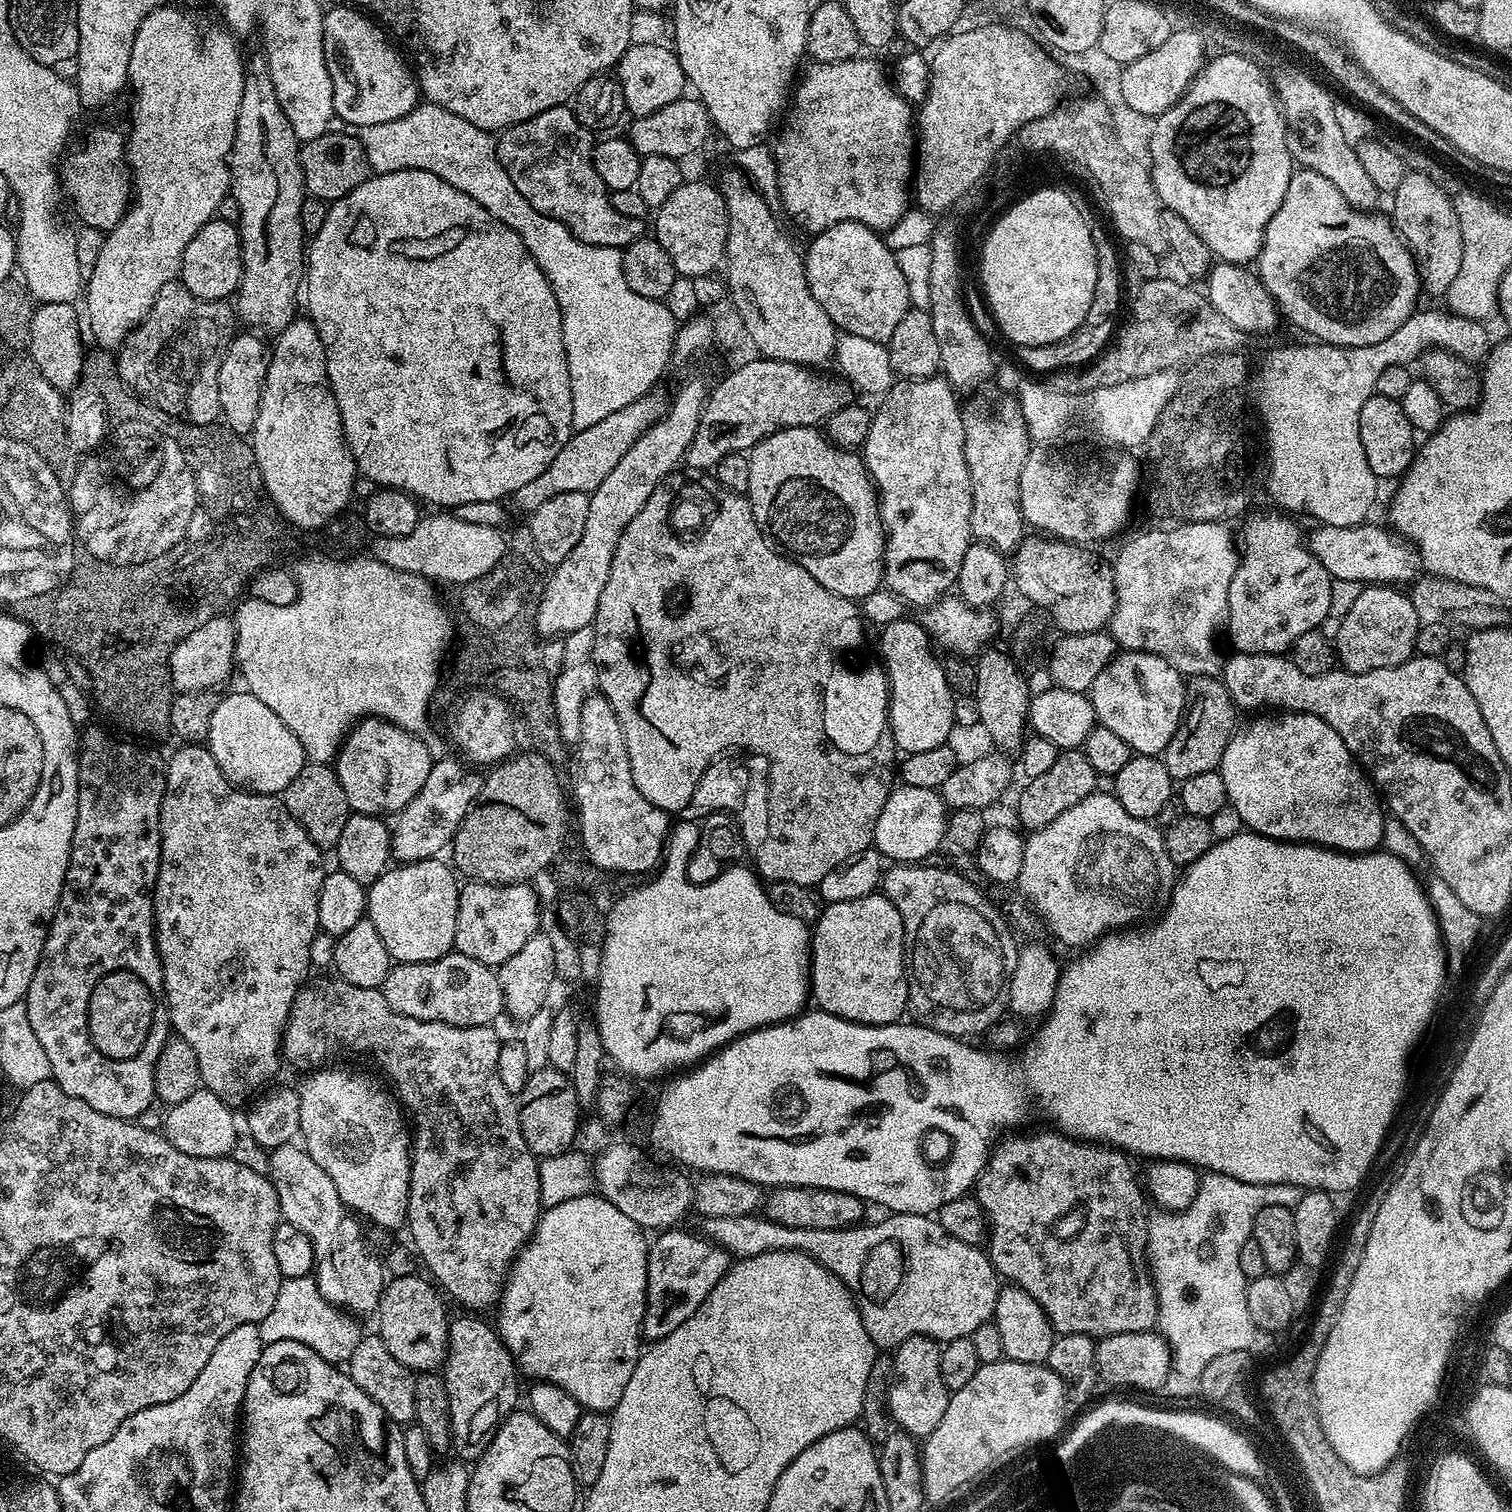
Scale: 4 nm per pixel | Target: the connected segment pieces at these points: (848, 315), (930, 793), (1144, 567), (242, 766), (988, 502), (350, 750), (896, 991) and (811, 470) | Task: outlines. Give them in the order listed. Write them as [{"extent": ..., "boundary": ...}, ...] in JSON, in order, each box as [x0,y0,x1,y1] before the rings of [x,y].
[{"extent":[803,220,913,344],"boundary":[[[853,220],[838,222],[825,232],[815,233],[811,240],[812,245],[809,246],[808,252],[803,253],[804,269],[810,294],[814,294],[818,306],[822,306],[826,314],[830,314],[830,318],[841,333],[870,338],[871,341],[880,344],[887,342],[913,303],[908,280],[904,277],[899,262],[896,261],[897,253],[886,245],[885,237],[877,229]]]},{"extent":[872,783,949,862],"boundary":[[[901,783],[893,787],[886,798],[886,806],[882,806],[882,814],[878,814],[878,822],[874,826],[872,843],[881,857],[888,862],[924,862],[943,845],[948,831],[949,809],[935,788],[910,786]]]},{"extent":[1110,520,1238,677],"boundary":[[[1215,520],[1214,522],[1180,522],[1176,528],[1156,528],[1153,532],[1140,532],[1129,544],[1120,548],[1116,556],[1116,565],[1111,565],[1112,581],[1116,587],[1116,609],[1110,621],[1112,637],[1116,639],[1121,649],[1133,652],[1153,652],[1162,658],[1166,658],[1185,677],[1216,676],[1223,669],[1226,659],[1225,653],[1220,653],[1220,647],[1226,644],[1228,631],[1228,595],[1230,594],[1230,582],[1234,582],[1234,574],[1238,563],[1238,544],[1234,539],[1227,523]]]},{"extent":[206,690,306,794],"boundary":[[[247,690],[239,691],[217,701],[206,747],[233,784],[250,792],[282,794],[306,763],[302,742],[261,699]]]},{"extent":[964,399,1030,554],"boundary":[[[1015,399],[1003,402],[997,412],[968,412],[964,418],[964,453],[972,487],[970,526],[977,541],[1003,554],[1015,553],[1026,535],[1026,517],[1020,509],[1022,466],[1030,451],[1028,427]]]},{"extent":[334,718,433,818],"boundary":[[[365,718],[348,729],[341,749],[336,753],[334,767],[353,813],[388,818],[391,812],[403,812],[414,794],[422,790],[422,782],[426,782],[433,763],[421,737],[402,730],[389,720]]]},{"extent":[810,894,908,1024],"boundary":[[[883,894],[824,904],[810,932],[810,996],[815,1007],[855,1024],[894,1024],[908,1008],[900,912]]]},{"extent":[746,427,886,602],"boundary":[[[819,427],[810,428],[784,428],[781,432],[775,432],[759,440],[747,453],[750,462],[750,486],[746,493],[749,502],[752,503],[752,513],[758,522],[758,526],[764,531],[769,540],[775,542],[789,558],[798,566],[802,566],[810,573],[815,580],[822,582],[826,590],[838,594],[847,600],[863,602],[867,596],[874,594],[881,586],[884,578],[884,542],[886,533],[883,524],[880,523],[880,498],[875,484],[872,482],[872,475],[863,459],[855,451],[847,448],[839,448],[832,443]]]}]

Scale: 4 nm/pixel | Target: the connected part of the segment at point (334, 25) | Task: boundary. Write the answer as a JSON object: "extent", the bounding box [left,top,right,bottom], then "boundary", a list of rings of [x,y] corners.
{"extent":[324,7,422,129],"boundary":[[[359,7],[328,8],[324,14],[324,53],[326,70],[330,70],[330,82],[334,86],[334,110],[339,119],[353,124],[353,129],[362,126],[378,126],[378,122],[394,122],[414,110],[422,93],[409,61],[400,57],[400,52],[391,44],[389,33],[373,17]]]}

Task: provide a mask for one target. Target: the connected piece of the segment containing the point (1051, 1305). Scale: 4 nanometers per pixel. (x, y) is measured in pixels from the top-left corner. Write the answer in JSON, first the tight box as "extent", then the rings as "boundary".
{"extent":[974,1130,1159,1338],"boundary":[[[1059,1130],[1051,1131],[1036,1132],[1033,1136],[1005,1135],[993,1147],[992,1154],[988,1157],[988,1165],[984,1167],[983,1174],[976,1179],[974,1197],[980,1204],[987,1221],[986,1251],[988,1259],[992,1261],[997,1273],[1009,1285],[1026,1290],[1026,1294],[1030,1294],[1030,1298],[1034,1298],[1034,1302],[1038,1302],[1038,1306],[1042,1306],[1046,1318],[1050,1318],[1053,1329],[1059,1335],[1086,1334],[1093,1338],[1103,1338],[1114,1334],[1153,1331],[1157,1327],[1159,1316],[1156,1285],[1152,1283],[1152,1274],[1146,1255],[1148,1250],[1148,1216],[1146,1211],[1144,1212],[1146,1192],[1138,1179],[1138,1172],[1132,1169],[1133,1161],[1125,1153],[1111,1146],[1085,1142],[1079,1138],[1066,1136]]]}

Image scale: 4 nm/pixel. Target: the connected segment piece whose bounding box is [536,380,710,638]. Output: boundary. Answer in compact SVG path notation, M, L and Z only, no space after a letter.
M700 380L686 381L677 390L676 397L673 400L671 397L663 418L654 426L650 426L650 430L646 430L646 434L642 434L642 438L638 438L638 442L634 442L634 446L630 446L626 454L622 454L618 466L610 470L608 477L602 481L602 486L598 486L589 495L590 514L586 514L586 527L582 530L582 538L578 538L578 546L574 546L569 556L551 569L552 577L547 577L543 585L536 618L536 630L541 637L567 638L572 632L589 627L595 621L598 598L602 598L602 590L606 590L606 582L610 578L610 562L614 562L614 550L618 550L622 530L626 530L634 514L638 514L638 510L646 506L646 498L654 494L656 487L681 467L690 442L698 430L700 412L704 408L709 391L707 383L704 385Z

